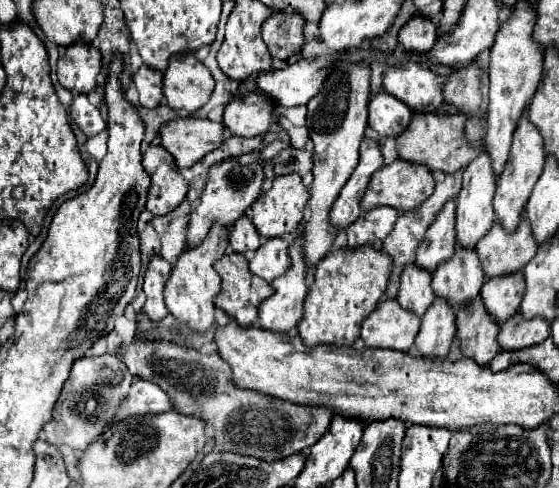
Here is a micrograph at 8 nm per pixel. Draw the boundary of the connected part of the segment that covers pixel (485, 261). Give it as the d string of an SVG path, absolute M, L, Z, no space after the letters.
M521 219L521 227L517 227L513 235L509 235L501 223L495 221L489 229L489 235L485 235L475 249L485 275L497 277L525 267L537 253L537 241L533 239L527 219Z

